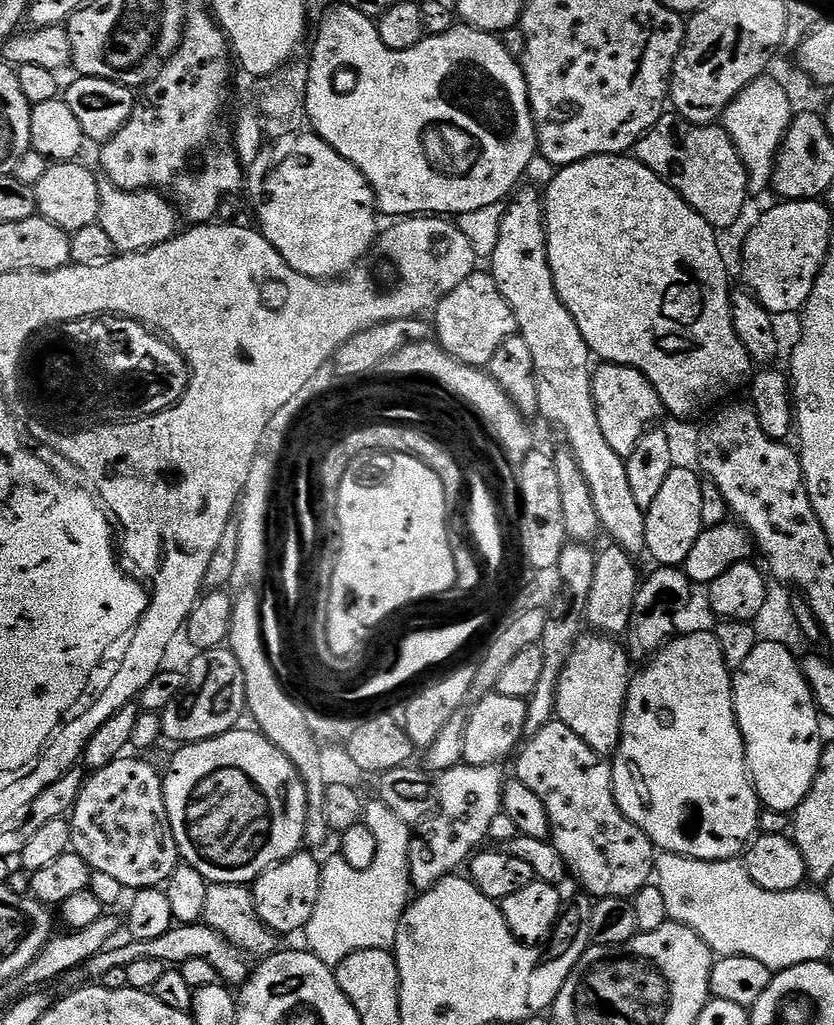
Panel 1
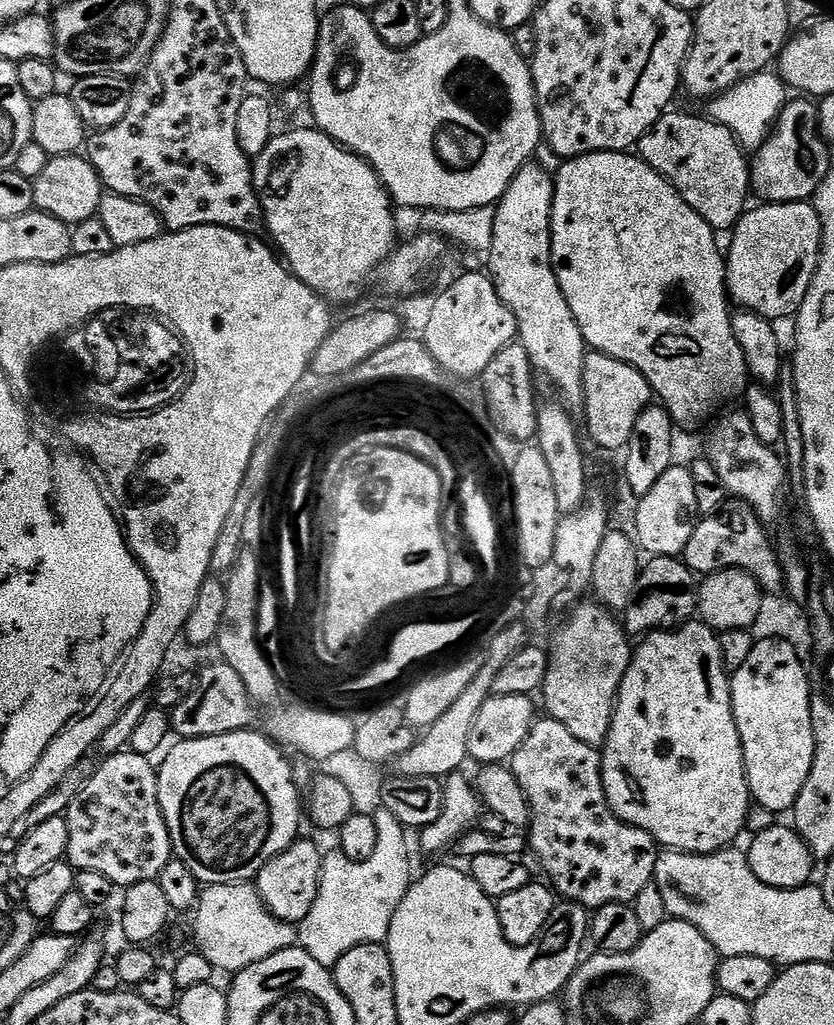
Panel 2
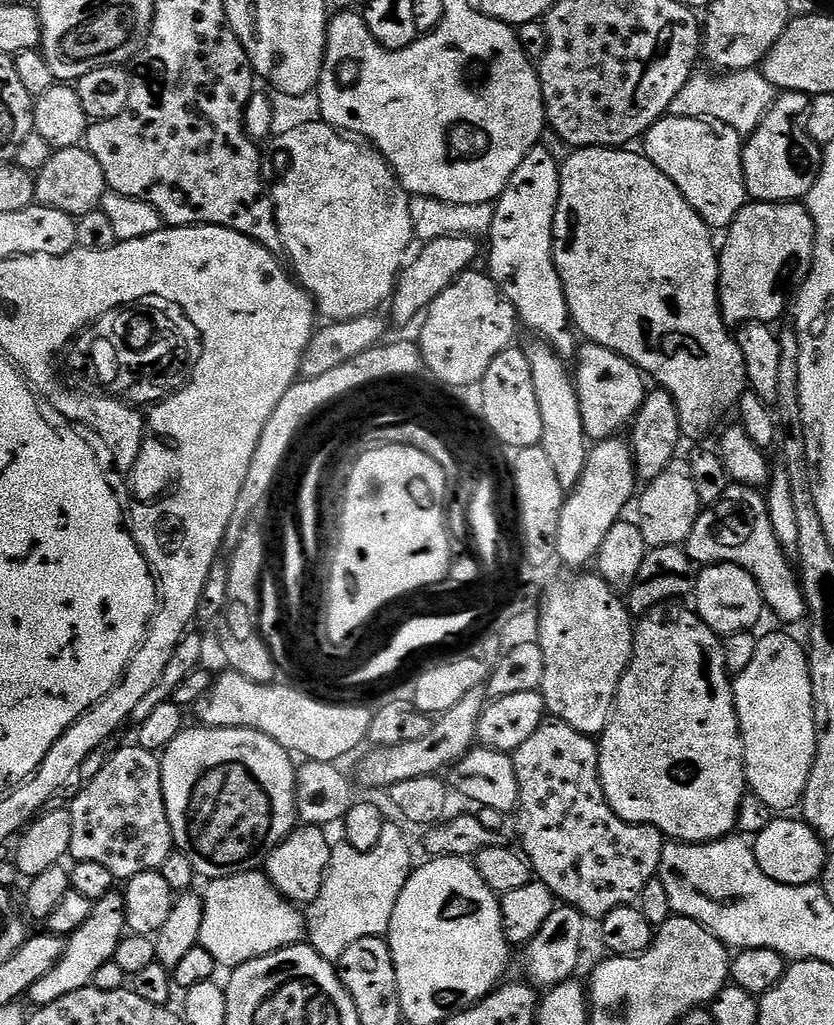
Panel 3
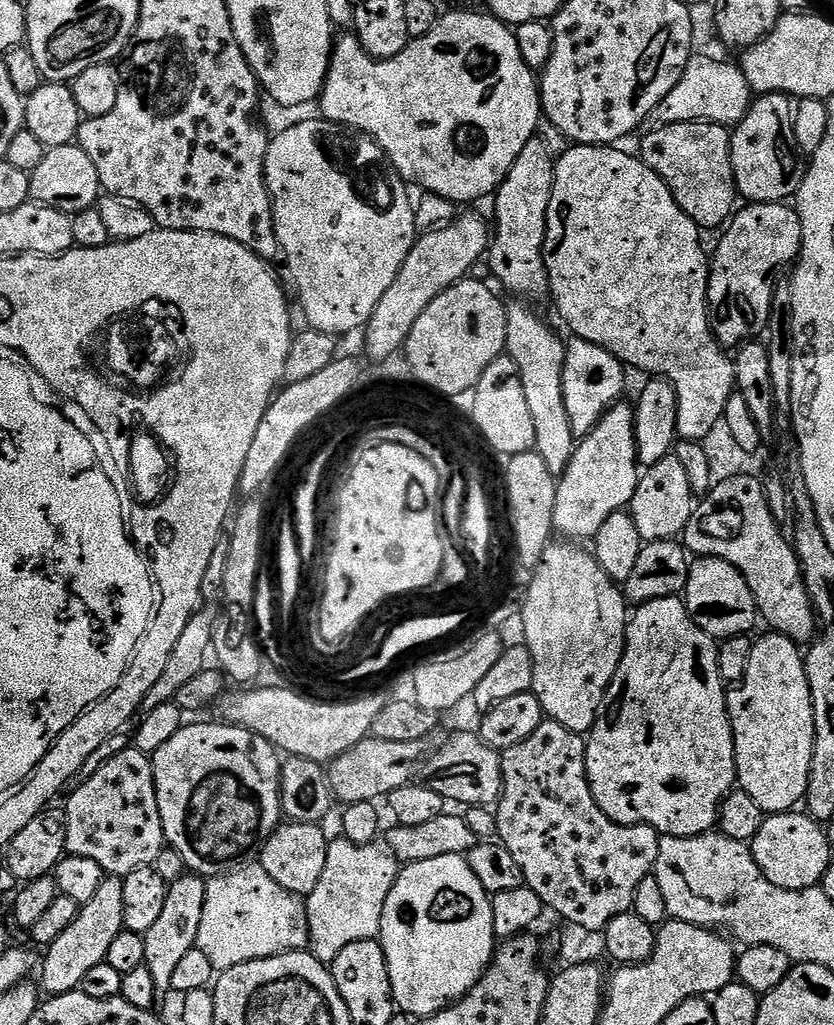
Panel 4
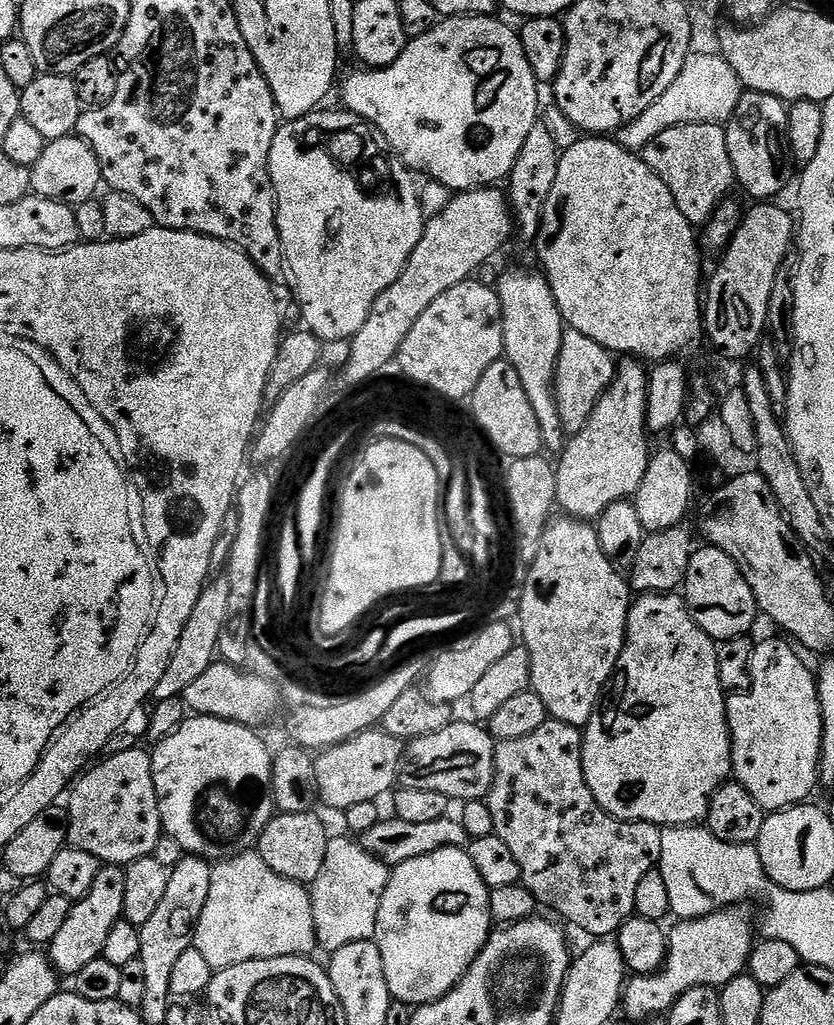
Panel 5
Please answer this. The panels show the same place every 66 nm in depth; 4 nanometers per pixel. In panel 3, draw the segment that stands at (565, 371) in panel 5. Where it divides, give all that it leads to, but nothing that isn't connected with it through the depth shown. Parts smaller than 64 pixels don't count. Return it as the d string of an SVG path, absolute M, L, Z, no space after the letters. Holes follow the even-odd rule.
M591 342L579 345L574 363L574 383L585 437L589 441L599 442L623 433L620 431L623 428L625 431L631 425L646 395L646 380L640 369L617 352L611 352Z

